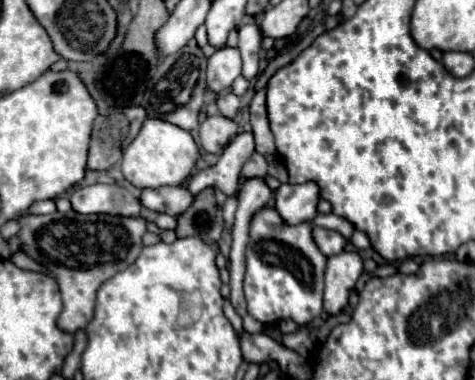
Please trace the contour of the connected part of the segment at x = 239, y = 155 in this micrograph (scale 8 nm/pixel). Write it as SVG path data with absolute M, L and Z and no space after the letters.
M243 132L237 134L223 150L223 154L219 156L219 162L199 170L191 182L187 184L187 188L193 194L199 194L205 188L219 188L227 198L235 196L239 190L239 174L241 168L245 166L245 162L253 156L255 152L255 140L251 132Z

